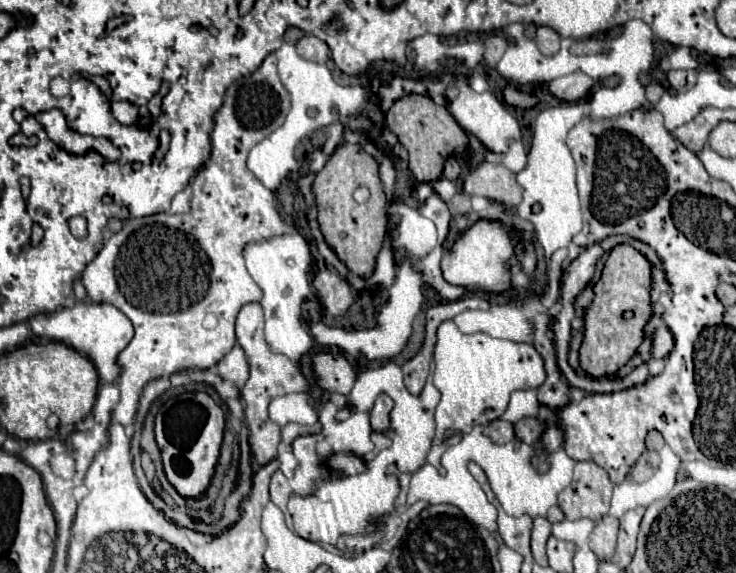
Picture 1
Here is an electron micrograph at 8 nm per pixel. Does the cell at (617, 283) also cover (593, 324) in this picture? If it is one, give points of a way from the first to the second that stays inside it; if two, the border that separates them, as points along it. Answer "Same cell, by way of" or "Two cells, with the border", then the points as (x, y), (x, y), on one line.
Same cell, by way of (605, 303)

